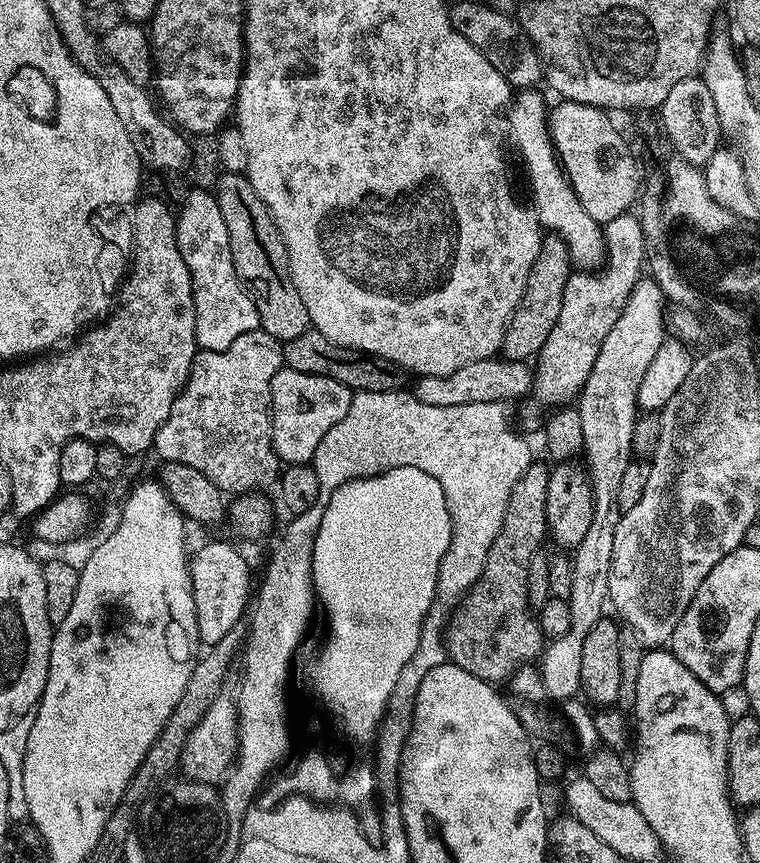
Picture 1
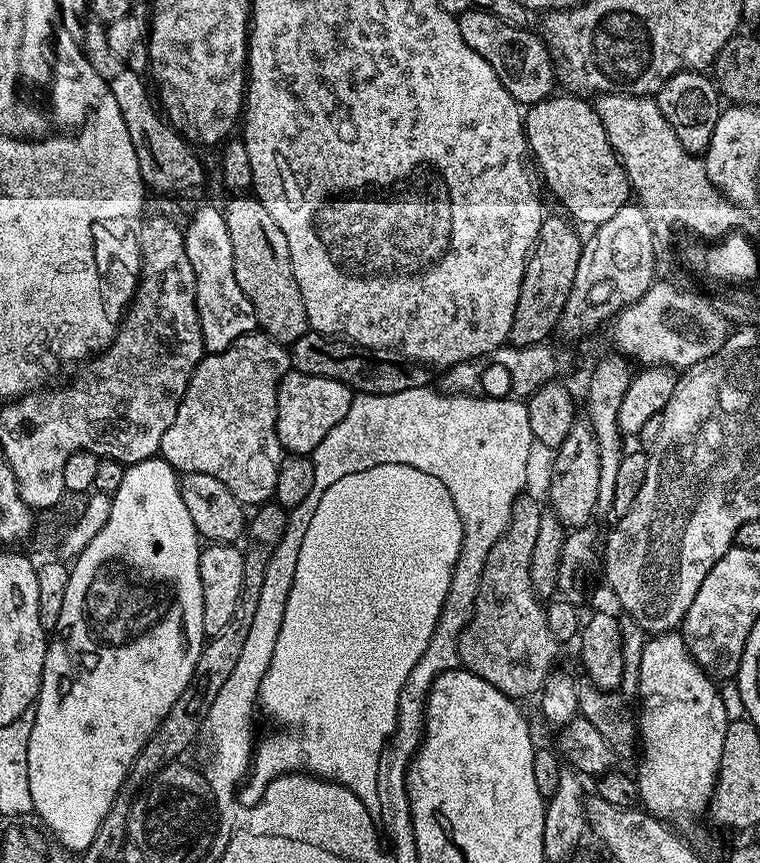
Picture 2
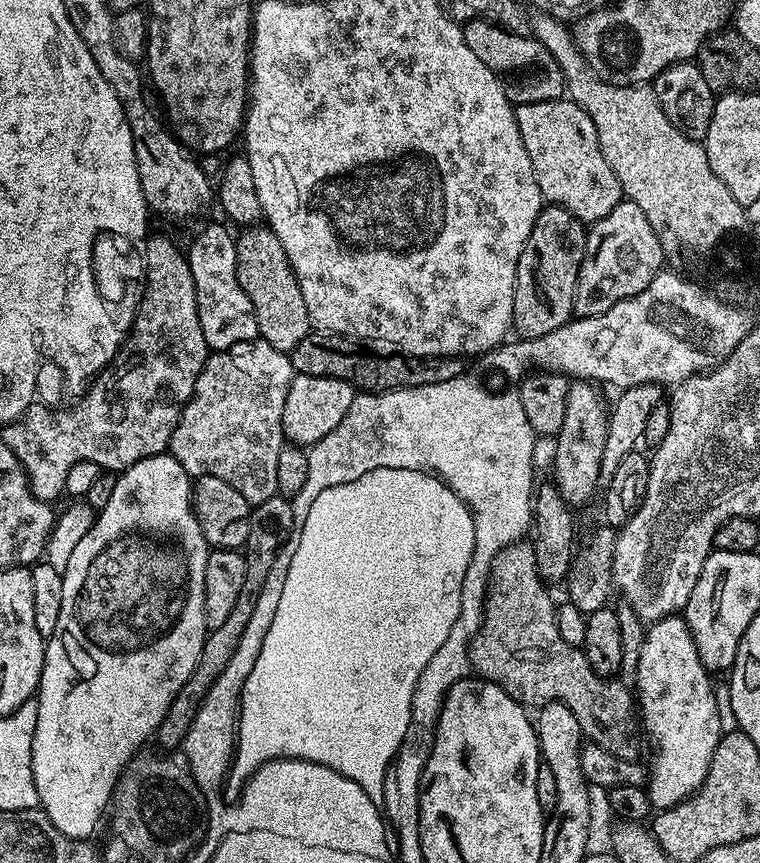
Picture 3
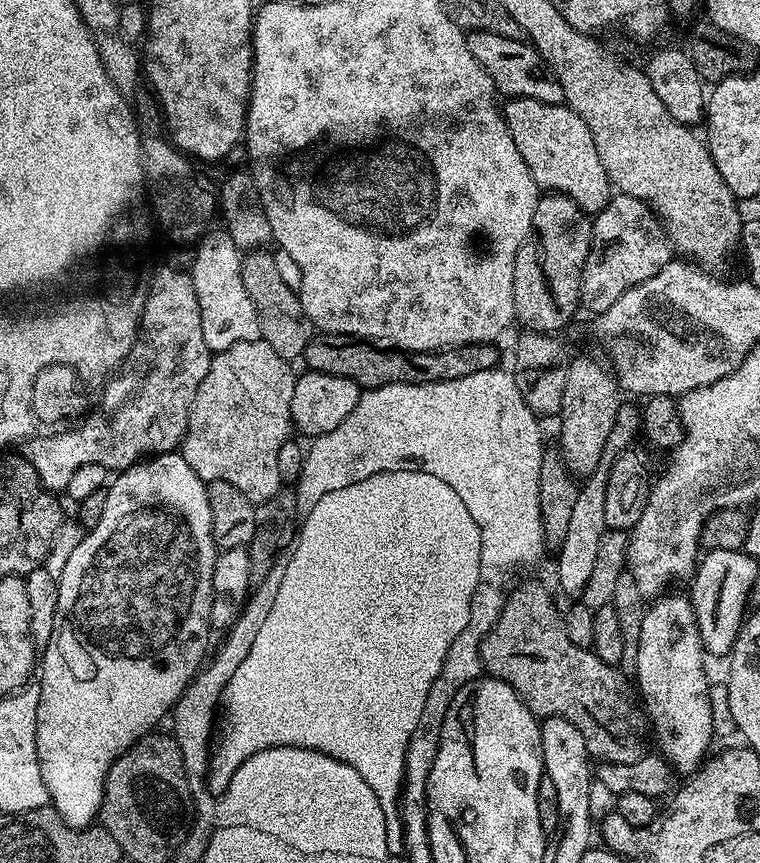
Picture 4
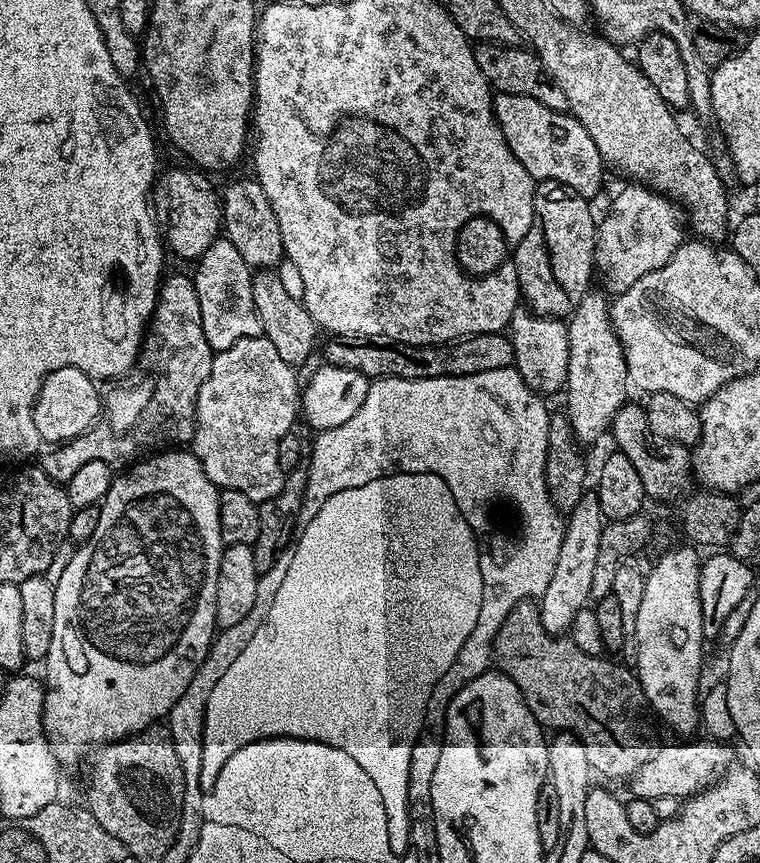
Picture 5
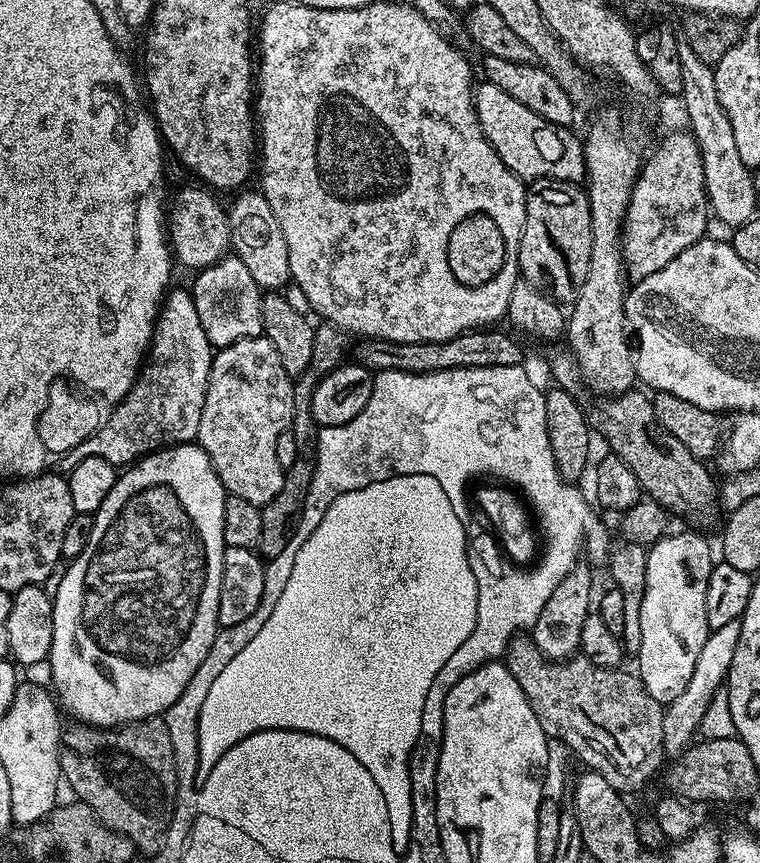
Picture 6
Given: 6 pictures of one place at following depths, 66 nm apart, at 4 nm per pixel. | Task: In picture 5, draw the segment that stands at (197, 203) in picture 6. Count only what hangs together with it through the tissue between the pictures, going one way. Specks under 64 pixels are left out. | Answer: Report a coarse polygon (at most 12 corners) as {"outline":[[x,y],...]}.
{"outline":[[159,173],[153,211],[167,251],[195,262],[221,235],[211,179]]}

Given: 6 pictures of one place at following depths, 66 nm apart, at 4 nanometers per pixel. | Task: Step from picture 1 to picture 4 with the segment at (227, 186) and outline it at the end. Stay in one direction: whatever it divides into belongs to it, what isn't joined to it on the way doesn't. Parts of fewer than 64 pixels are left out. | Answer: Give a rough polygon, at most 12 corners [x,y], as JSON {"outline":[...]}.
{"outline":[[252,250],[242,283],[265,340],[284,360],[303,357],[314,325],[282,282],[275,255]]}

